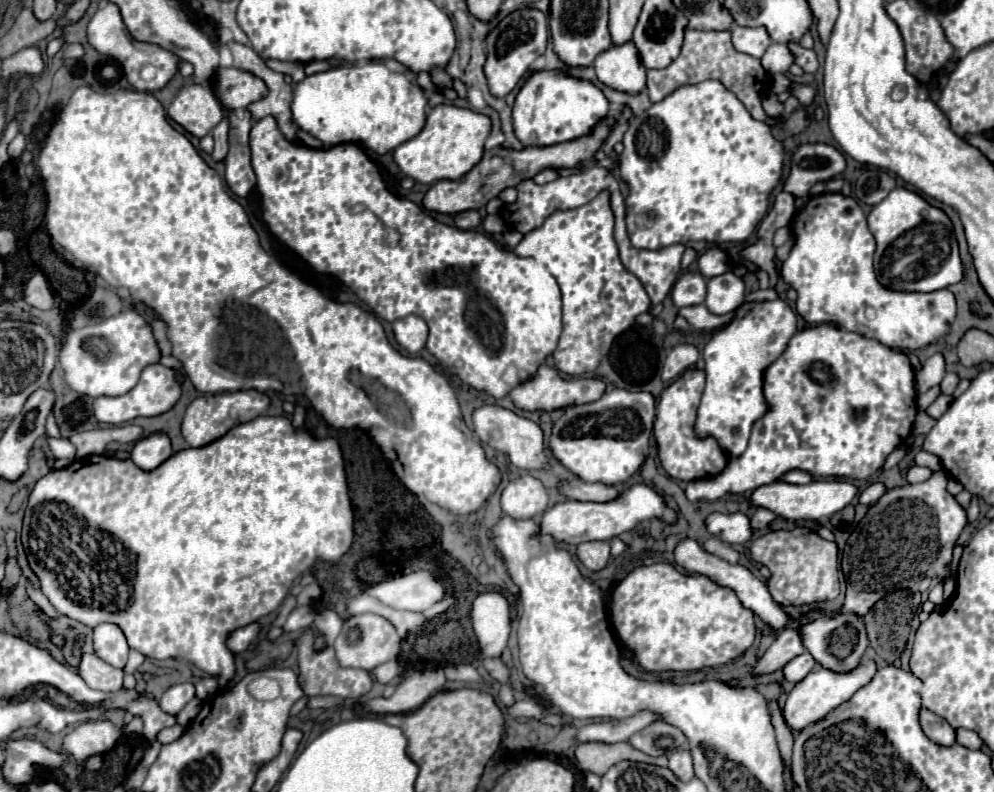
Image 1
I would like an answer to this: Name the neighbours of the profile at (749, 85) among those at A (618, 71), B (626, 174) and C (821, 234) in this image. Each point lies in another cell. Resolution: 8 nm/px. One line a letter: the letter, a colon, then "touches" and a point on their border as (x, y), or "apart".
A: touches (646, 78)
B: touches (727, 89)
C: apart

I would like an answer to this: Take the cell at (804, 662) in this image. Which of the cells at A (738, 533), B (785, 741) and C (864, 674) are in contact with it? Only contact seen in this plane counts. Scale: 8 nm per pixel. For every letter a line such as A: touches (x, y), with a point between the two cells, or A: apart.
A: apart
B: apart
C: touches (805, 676)

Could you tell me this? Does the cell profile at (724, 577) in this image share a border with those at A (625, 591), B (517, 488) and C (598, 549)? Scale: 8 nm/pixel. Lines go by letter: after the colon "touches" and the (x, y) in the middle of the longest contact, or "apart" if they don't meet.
A: touches (719, 585)
B: apart
C: apart

